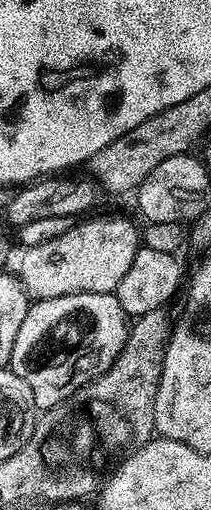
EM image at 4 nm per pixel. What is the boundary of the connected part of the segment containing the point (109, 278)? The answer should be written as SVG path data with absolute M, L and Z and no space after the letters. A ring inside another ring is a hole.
M93 217L71 224L64 235L56 235L56 239L48 239L48 243L31 245L23 252L26 254L22 257L20 280L27 297L43 301L77 293L117 290L120 279L124 279L138 254L140 229L126 217Z

